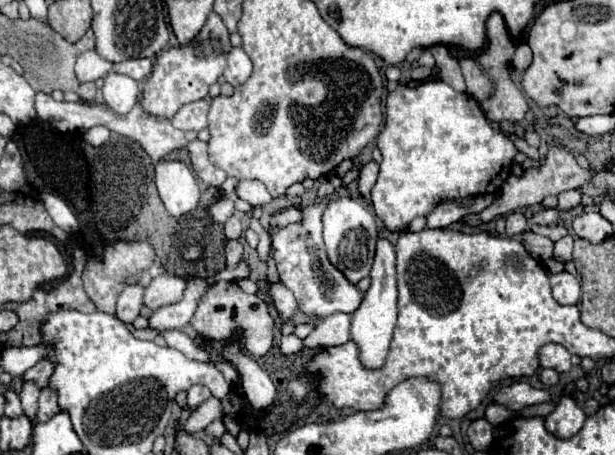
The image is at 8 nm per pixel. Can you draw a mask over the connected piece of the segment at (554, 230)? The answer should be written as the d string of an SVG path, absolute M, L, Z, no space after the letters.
M532 224L532 230L534 230L536 234L548 236L548 238L552 238L552 240L566 236L566 230L564 230L564 226L538 226L538 224Z

